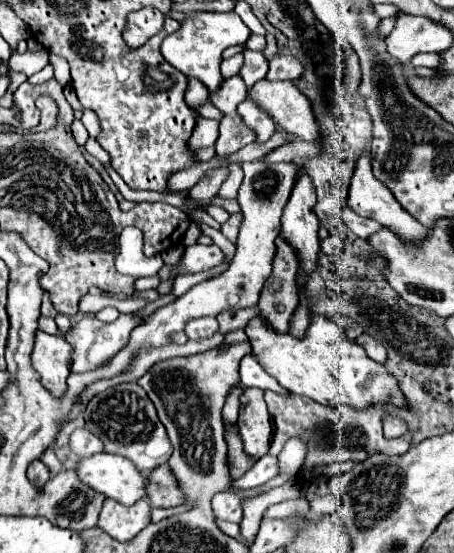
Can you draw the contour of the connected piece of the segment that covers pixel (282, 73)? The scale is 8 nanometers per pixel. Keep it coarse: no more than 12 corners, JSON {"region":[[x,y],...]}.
{"region":[[293,55],[269,61],[268,80],[297,81],[303,75]]}

